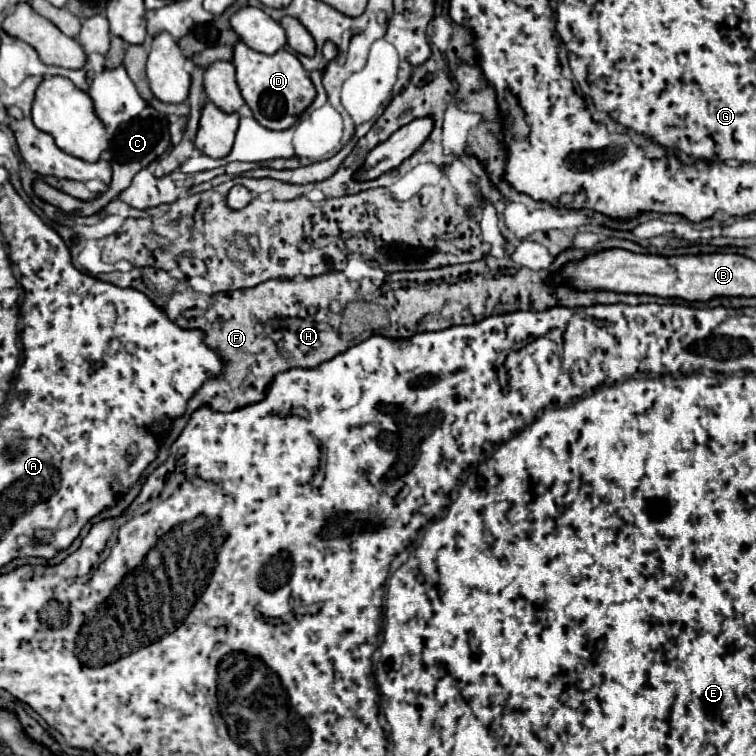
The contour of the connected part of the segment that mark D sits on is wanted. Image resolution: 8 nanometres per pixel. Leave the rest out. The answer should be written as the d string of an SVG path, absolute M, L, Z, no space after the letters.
M239 41L235 45L233 65L237 69L237 85L241 89L245 103L253 111L253 117L267 129L283 131L293 127L299 121L301 113L315 99L315 87L309 79L309 73L303 69L301 61L285 49L279 49L273 55L265 55L253 51L243 41Z

